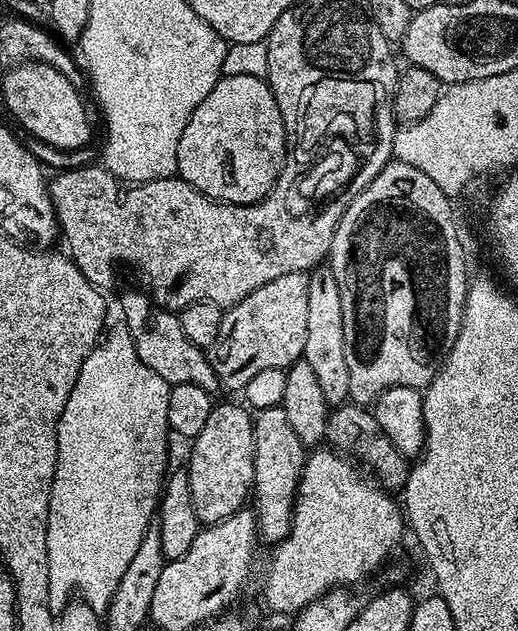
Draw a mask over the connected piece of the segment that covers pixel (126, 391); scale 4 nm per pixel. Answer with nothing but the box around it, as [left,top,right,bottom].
[46,324,169,612]

